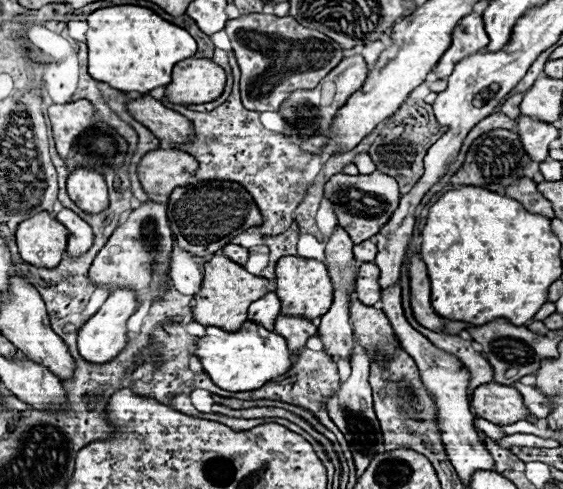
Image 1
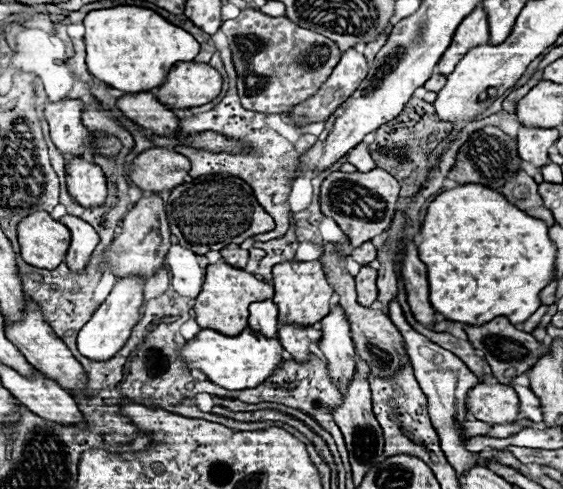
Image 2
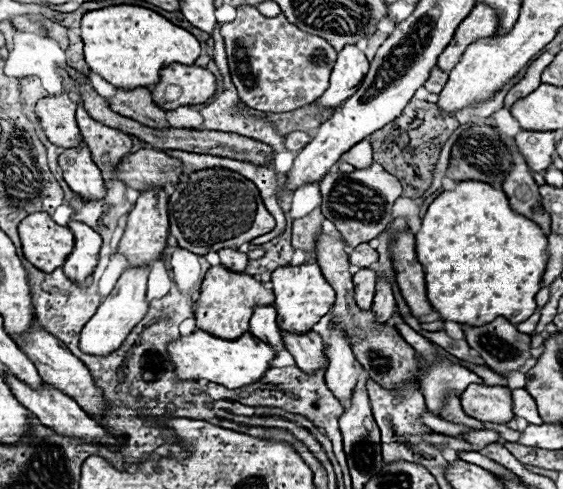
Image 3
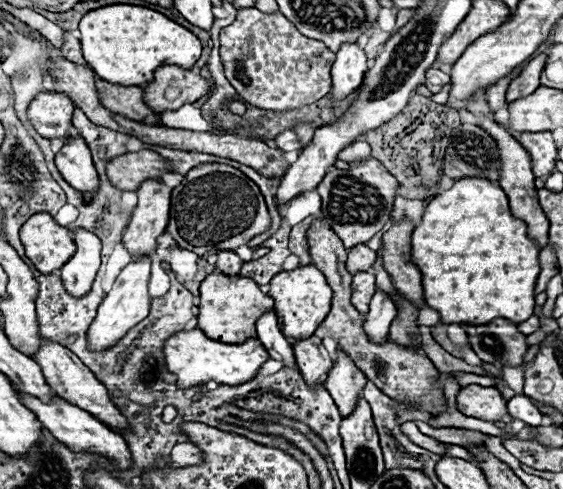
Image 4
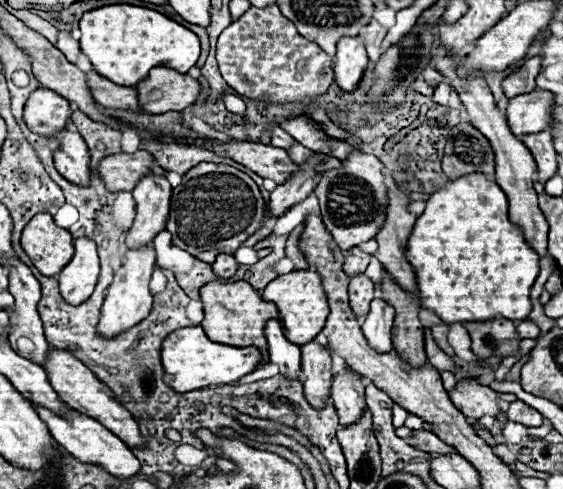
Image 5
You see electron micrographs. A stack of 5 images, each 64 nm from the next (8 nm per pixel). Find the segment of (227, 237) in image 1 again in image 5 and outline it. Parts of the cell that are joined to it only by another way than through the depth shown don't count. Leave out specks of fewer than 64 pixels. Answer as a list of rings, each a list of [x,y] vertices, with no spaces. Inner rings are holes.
[[[208,162],[186,172],[182,184],[172,190],[170,216],[166,222],[174,246],[208,264],[212,264],[218,254],[234,254],[234,250],[260,228],[266,212],[260,190],[246,188],[246,180],[248,176],[242,176],[242,172],[234,168]]]

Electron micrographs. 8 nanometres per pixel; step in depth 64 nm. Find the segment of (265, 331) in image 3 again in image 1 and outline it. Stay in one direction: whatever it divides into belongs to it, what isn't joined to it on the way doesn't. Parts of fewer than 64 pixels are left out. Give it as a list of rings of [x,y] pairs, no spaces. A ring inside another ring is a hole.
[[[270,292],[264,298],[250,304],[248,320],[258,326],[264,326],[266,330],[274,330],[274,322],[276,322],[278,314],[280,314],[280,302],[278,302],[276,294]]]

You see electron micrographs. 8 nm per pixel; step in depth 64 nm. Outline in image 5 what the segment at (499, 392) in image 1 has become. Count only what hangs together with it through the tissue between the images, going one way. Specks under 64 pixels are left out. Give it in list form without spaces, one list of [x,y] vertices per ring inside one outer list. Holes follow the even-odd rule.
[[[458,380],[456,386],[448,392],[452,404],[472,420],[480,420],[482,416],[496,418],[500,408],[496,404],[496,392],[488,386],[478,384],[476,380]]]

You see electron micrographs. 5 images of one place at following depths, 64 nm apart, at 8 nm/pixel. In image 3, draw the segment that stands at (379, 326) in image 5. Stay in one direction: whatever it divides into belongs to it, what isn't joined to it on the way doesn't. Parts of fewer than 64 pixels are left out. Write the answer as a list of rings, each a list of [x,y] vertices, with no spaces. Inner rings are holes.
[[[378,280],[376,296],[374,296],[370,310],[376,314],[376,322],[382,322],[382,324],[386,324],[394,316],[396,302],[394,302],[394,296],[392,296],[392,288],[386,280]]]

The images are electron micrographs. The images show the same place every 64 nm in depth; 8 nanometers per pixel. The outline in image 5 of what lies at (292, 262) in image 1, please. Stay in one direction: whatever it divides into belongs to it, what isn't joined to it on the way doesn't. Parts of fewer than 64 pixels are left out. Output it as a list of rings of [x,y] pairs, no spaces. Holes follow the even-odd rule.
[[[296,270],[284,276],[278,276],[272,280],[264,292],[262,298],[268,302],[274,302],[280,312],[280,326],[288,342],[302,346],[302,342],[314,340],[314,336],[322,330],[324,320],[328,316],[328,302],[322,290],[322,280],[312,270]]]

